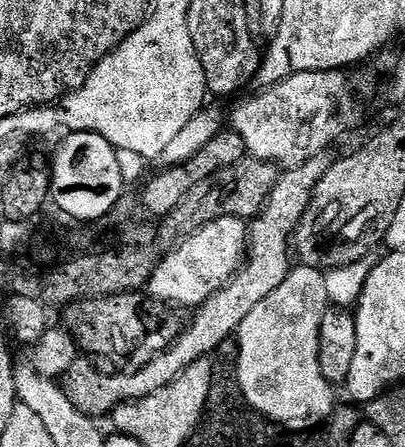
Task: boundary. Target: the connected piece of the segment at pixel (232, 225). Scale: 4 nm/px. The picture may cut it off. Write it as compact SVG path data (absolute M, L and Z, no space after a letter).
M243 218L216 219L191 237L183 237L170 257L155 264L148 282L148 293L155 302L201 307L216 291L220 291L237 275L248 256L248 225Z

